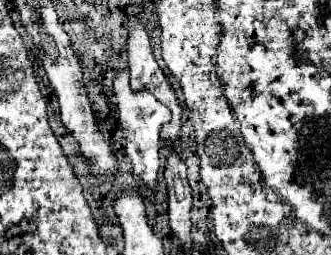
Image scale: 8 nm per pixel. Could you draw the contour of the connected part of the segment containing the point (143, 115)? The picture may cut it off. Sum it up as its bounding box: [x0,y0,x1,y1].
[113,70,167,186]

